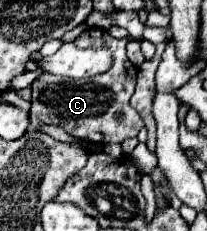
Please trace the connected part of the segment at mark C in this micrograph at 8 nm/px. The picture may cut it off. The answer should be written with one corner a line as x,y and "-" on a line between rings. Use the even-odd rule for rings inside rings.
90,29
78,37
78,45
82,49
88,47
106,47
112,51
112,67
106,73
88,77
88,81
68,81
52,73
42,73
32,83
32,109
30,109
30,129
38,129
40,123
54,123
66,129
66,133
84,139
88,143
106,145
106,143
122,143
124,139
136,137
142,129
142,119
136,109
130,107
130,97
136,85
136,67
126,57
126,43
128,39
114,39
108,31
-
116,113
124,117
118,119

